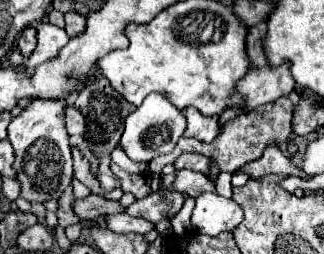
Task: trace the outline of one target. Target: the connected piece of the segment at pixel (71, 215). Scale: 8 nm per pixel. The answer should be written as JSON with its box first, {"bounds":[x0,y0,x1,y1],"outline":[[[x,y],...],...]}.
{"bounds":[57,188,79,228],"outline":[[[67,188],[61,196],[59,196],[59,208],[57,208],[57,220],[59,220],[59,226],[63,226],[63,228],[67,228],[67,226],[71,226],[71,224],[77,224],[79,222],[79,218],[75,216],[75,212],[73,212],[73,208],[71,208],[71,202],[73,202],[75,198],[73,198],[73,190],[71,188]]]}

